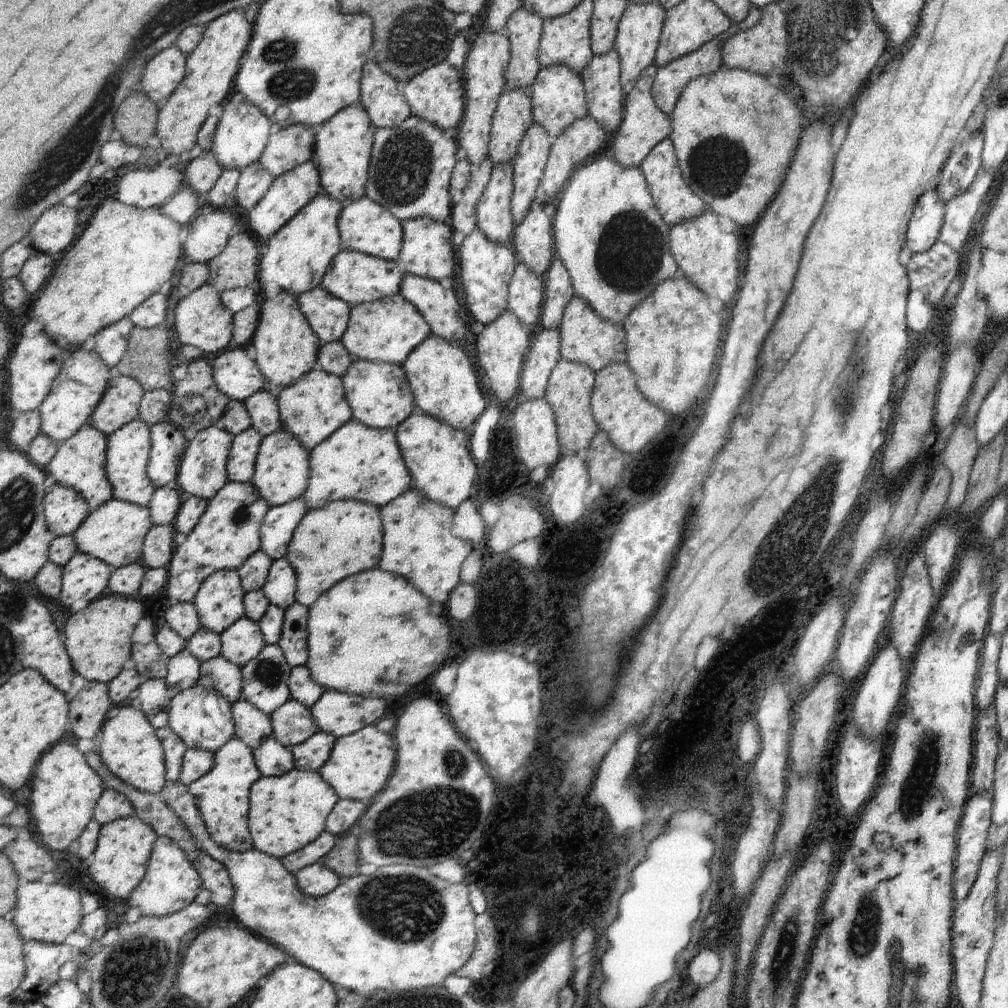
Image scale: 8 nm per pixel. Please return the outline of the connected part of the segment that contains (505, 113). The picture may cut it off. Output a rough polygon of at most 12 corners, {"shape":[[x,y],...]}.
{"shape":[[505,91],[494,114],[489,158],[513,162],[534,124],[530,91]]}

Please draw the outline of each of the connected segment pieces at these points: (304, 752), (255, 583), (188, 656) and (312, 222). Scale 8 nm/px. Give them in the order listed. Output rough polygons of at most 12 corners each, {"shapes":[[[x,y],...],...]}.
{"shapes":[[[320,730],[298,747],[295,760],[319,771],[331,758],[337,738]],[[261,550],[237,572],[247,593],[266,586],[274,561]],[[185,647],[166,659],[173,695],[199,685],[202,662]],[[322,192],[268,239],[258,286],[319,287],[343,249]]]}

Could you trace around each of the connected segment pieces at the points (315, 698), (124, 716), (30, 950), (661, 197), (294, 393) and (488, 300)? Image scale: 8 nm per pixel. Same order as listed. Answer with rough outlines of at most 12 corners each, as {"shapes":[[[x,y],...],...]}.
{"shapes":[[[294,667],[290,674],[293,699],[310,709],[327,689],[310,668]],[[114,706],[99,752],[113,774],[160,795],[162,740],[142,709]],[[25,941],[27,974],[16,1002],[37,1003],[67,962],[84,953],[63,943]],[[674,141],[640,169],[671,227],[708,209],[684,179]],[[309,371],[277,397],[309,450],[354,419],[342,378]],[[477,228],[460,247],[466,308],[483,325],[510,308],[513,247]]]}

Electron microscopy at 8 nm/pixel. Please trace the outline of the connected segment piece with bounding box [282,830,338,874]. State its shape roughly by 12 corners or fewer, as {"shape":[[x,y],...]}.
{"shape":[[326,830],[305,848],[282,859],[296,874],[319,863],[335,848],[338,837]]}

